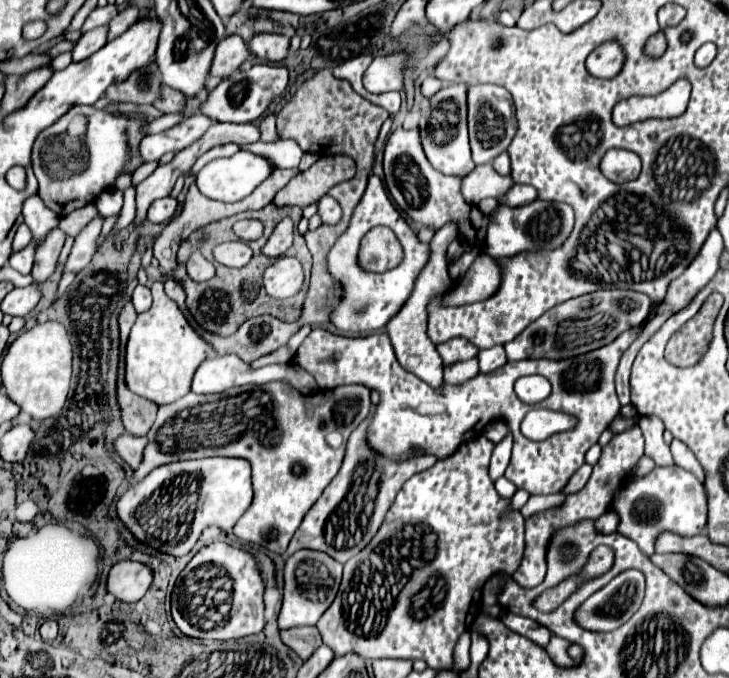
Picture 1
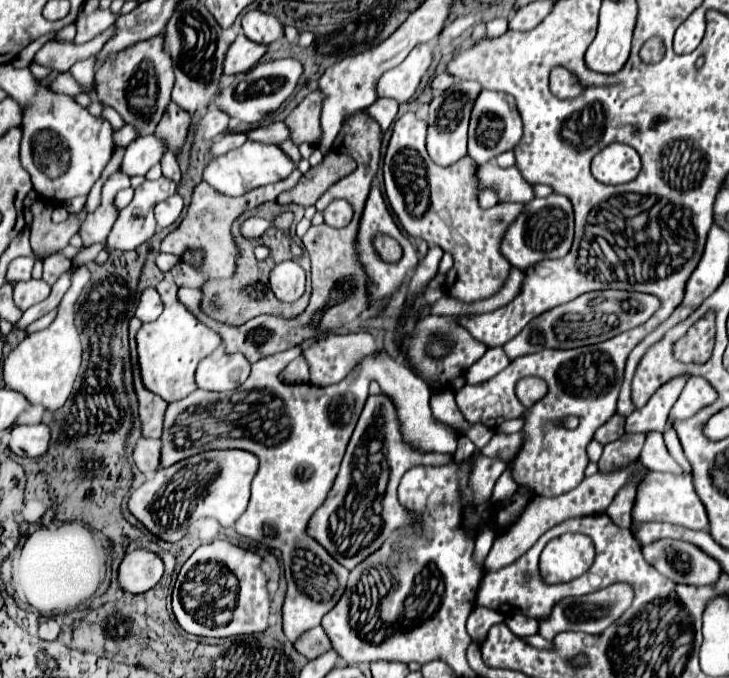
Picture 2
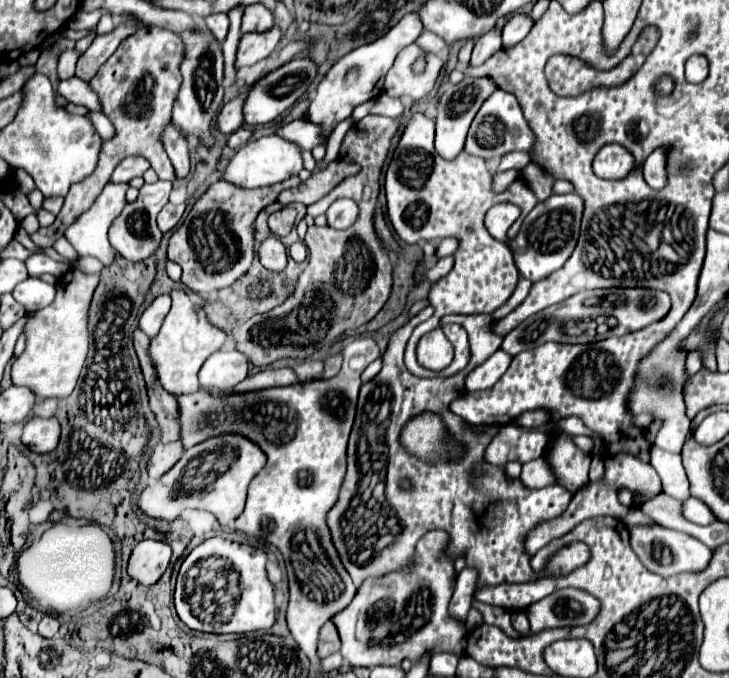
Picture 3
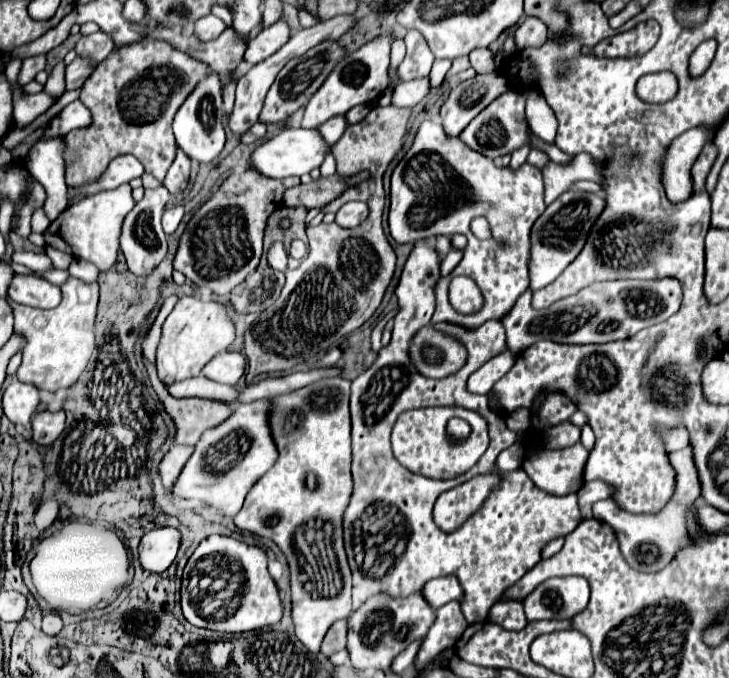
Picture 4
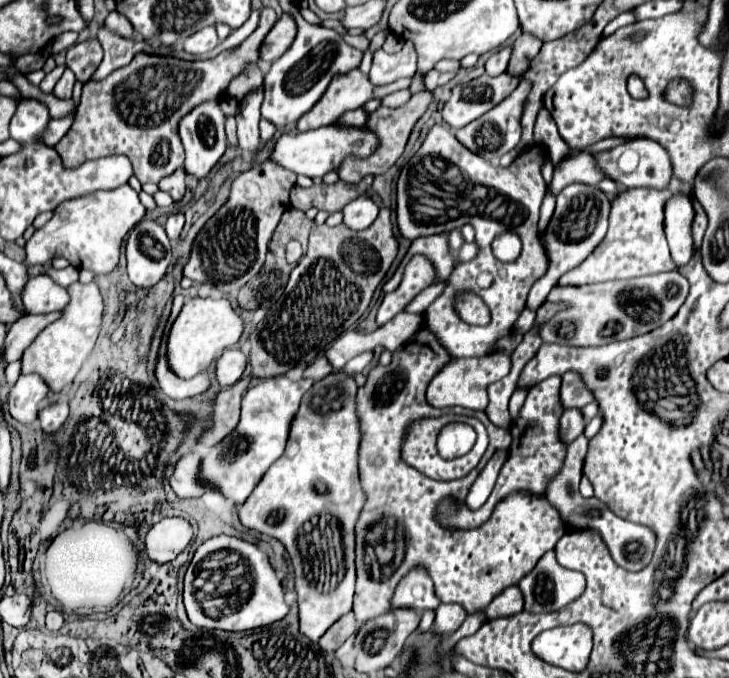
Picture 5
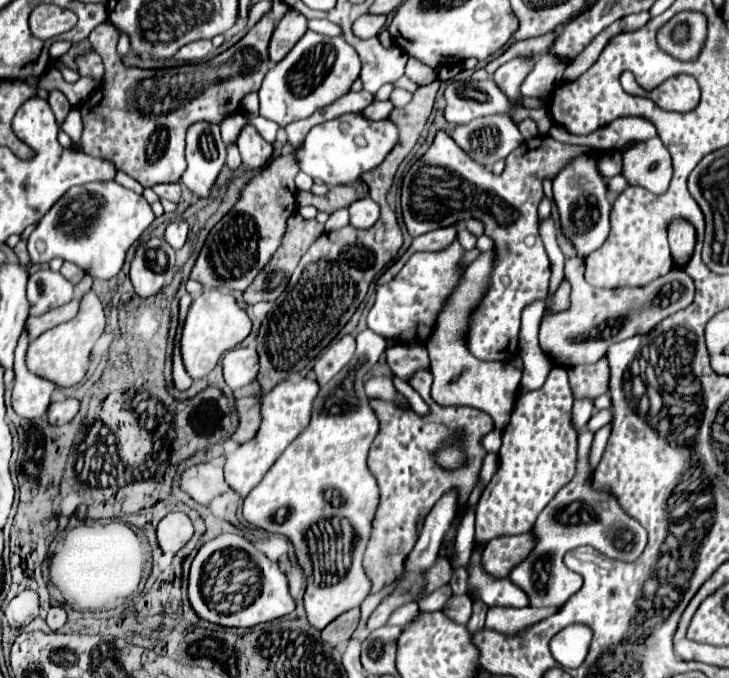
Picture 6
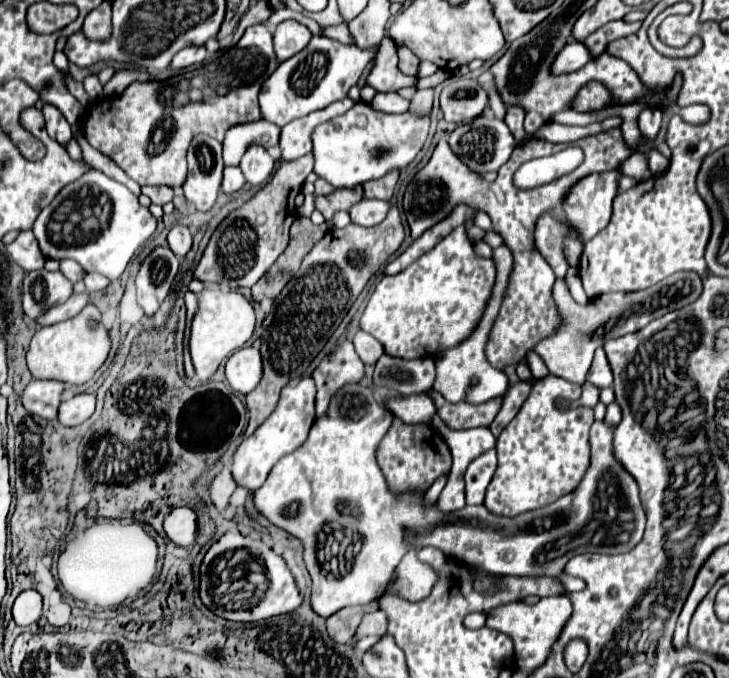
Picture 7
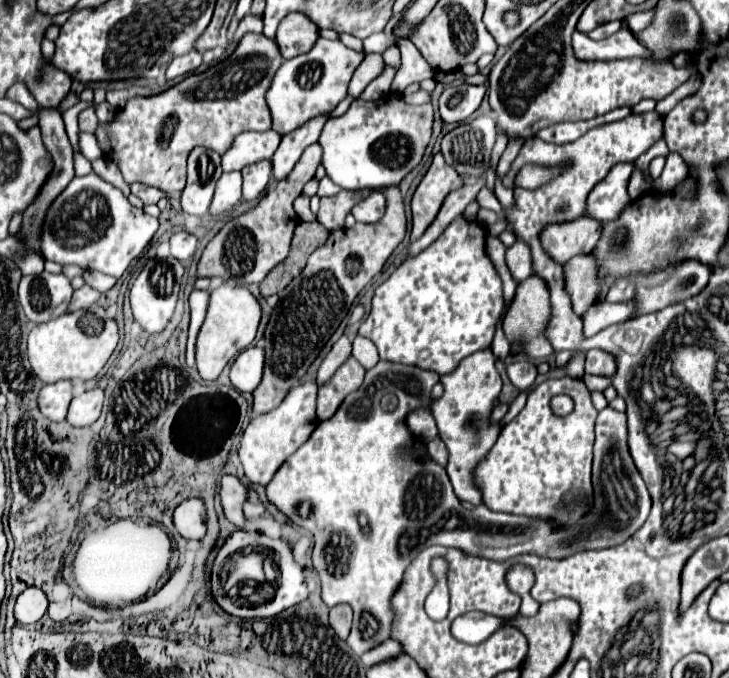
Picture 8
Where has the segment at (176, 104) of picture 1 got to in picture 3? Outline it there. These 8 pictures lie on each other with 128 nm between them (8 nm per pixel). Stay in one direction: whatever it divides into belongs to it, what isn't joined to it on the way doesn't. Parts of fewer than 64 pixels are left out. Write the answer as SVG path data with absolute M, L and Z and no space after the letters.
M170 124L162 136L162 142L164 142L168 158L176 170L176 178L186 178L190 172L190 156L188 156L186 140L180 138L176 128L172 128L172 124Z

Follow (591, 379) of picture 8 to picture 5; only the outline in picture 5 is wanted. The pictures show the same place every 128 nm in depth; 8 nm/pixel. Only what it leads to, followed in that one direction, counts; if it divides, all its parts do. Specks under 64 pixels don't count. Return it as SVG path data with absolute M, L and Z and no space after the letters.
M578 408L564 410L564 414L560 418L560 436L562 436L562 440L564 442L576 440L584 432L584 426L586 426L586 422L584 422L582 410L578 410Z

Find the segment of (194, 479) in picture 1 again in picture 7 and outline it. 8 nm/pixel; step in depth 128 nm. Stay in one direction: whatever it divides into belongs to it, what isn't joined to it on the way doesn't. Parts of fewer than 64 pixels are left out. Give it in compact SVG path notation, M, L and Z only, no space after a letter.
M302 378L296 386L282 388L278 408L274 408L274 412L268 416L268 420L262 426L258 426L256 432L252 436L248 436L244 440L244 444L240 444L234 454L232 474L240 486L246 486L250 490L258 490L266 482L272 466L282 456L294 452L298 446L304 444L304 440L308 438L308 432L316 420L314 396L316 396L316 386L314 386L312 378Z

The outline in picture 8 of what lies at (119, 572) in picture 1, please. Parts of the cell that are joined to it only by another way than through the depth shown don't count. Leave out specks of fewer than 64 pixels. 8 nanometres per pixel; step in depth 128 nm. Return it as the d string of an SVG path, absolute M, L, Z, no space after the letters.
M186 498L174 510L174 526L188 540L204 538L206 526L206 504L202 498Z

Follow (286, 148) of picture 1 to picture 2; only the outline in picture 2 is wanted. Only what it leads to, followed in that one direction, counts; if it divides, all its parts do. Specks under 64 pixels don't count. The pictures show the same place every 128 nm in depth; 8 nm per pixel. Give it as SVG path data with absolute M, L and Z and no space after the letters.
M274 122L270 126L256 128L246 134L248 134L248 138L258 140L258 142L266 142L266 144L282 144L286 140L292 140L292 132L284 122Z

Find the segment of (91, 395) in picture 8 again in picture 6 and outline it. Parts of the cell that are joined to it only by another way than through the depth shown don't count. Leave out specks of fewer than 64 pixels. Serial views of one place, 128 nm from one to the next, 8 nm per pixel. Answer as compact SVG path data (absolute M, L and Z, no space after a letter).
M66 398L64 402L54 402L48 408L48 420L54 426L64 426L74 420L74 416L80 412L80 400Z

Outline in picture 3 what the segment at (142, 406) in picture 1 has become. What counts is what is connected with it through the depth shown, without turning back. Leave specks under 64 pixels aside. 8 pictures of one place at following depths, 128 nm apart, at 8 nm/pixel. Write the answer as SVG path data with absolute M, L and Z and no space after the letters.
M138 328L134 332L134 348L136 348L136 354L140 358L142 374L144 374L146 386L148 386L152 412L156 414L156 420L162 428L162 442L168 444L168 442L176 442L176 440L182 438L178 398L162 388L162 384L156 376L156 368L152 366L152 360L148 356L148 346L150 346L148 336L144 336L144 332L140 332L140 328Z

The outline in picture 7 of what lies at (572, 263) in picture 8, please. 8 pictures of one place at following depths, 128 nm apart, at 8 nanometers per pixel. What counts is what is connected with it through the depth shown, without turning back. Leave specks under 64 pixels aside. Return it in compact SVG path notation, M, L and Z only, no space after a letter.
M676 272L646 290L602 294L590 300L586 306L580 306L570 296L566 278L558 278L554 284L554 300L562 314L562 328L548 340L542 340L536 346L536 354L544 360L550 374L560 376L574 384L584 384L588 368L592 364L594 350L602 346L606 338L620 338L624 334L636 332L644 328L648 322L652 322L654 318L694 302L700 294L702 294L702 280L696 272Z

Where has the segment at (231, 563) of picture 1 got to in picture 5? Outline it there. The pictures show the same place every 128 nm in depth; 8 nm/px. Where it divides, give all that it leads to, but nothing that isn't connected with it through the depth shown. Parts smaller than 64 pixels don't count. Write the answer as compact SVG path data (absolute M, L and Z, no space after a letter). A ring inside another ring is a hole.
M214 536L210 540L206 540L204 544L200 544L194 556L196 556L196 560L190 562L192 568L186 570L188 580L184 580L184 606L186 606L188 618L194 626L242 632L242 630L268 626L276 620L282 620L288 614L290 608L284 602L284 588L282 588L274 568L270 566L268 556L262 550L258 550L258 546L254 546L246 540L240 540L240 538L234 538L234 536ZM208 552L240 552L240 556L244 556L244 564L248 564L248 568L252 568L252 592L248 592L248 600L244 600L244 604L240 604L240 608L236 608L236 612L232 612L232 616L208 616L208 612L204 612L204 608L200 608L200 600L196 600L196 584L192 584L192 580L196 580L196 564L200 564L200 560L204 560L204 556L208 556Z

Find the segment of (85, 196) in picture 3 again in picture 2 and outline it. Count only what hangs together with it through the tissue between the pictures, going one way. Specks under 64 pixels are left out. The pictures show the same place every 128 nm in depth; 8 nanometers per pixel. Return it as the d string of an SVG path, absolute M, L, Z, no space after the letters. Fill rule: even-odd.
M158 34L150 40L140 40L118 52L112 60L106 60L96 70L96 84L98 100L112 106L126 124L136 126L138 136L152 134L166 106L170 104L170 92L174 86L174 68L164 46L164 34ZM166 152L162 157L160 164L163 176L171 180L174 180L174 182L181 181L181 170L177 158L172 152ZM37 200L32 205L33 222L30 228L30 244L32 252L38 256L56 254L60 248L68 246L68 240L78 232L80 224L86 218L86 210L78 214L70 214L64 222L54 225L51 219L53 206L44 200Z

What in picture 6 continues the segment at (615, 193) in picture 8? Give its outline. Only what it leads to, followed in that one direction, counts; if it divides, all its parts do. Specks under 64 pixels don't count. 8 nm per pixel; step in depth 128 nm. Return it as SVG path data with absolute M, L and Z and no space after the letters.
M584 156L584 160L574 160L554 180L554 202L560 214L562 232L566 234L566 238L572 240L580 258L586 258L590 252L600 248L600 244L604 244L604 240L608 238L610 232L608 216L612 204L608 202L606 192L608 186L602 174L598 172L594 156Z

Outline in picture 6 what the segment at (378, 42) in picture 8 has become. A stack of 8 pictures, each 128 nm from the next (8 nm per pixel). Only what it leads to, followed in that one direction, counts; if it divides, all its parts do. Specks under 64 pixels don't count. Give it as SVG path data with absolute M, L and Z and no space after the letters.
M308 30L304 38L286 54L286 58L274 64L264 76L262 88L258 92L260 116L284 128L290 122L312 116L316 110L322 110L344 96L358 76L360 58L356 56L356 50L342 40L342 36L330 38Z

